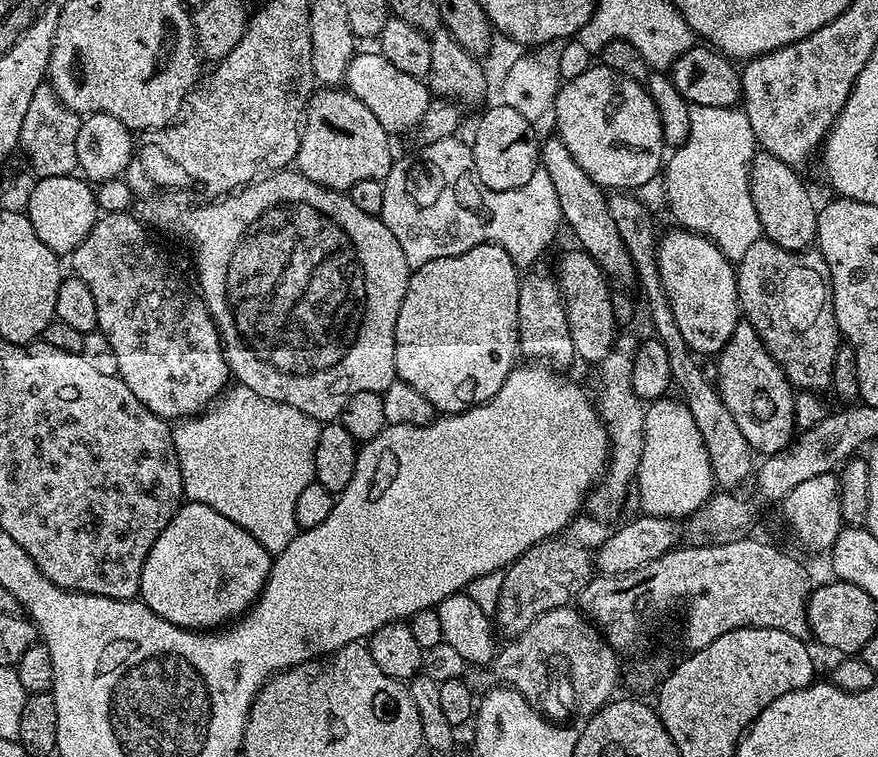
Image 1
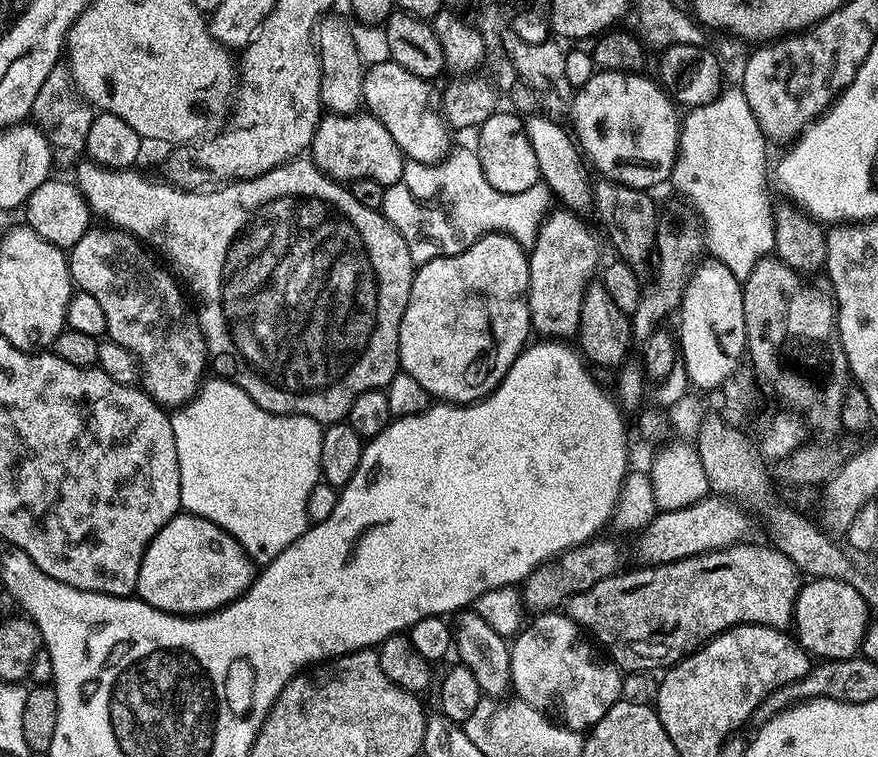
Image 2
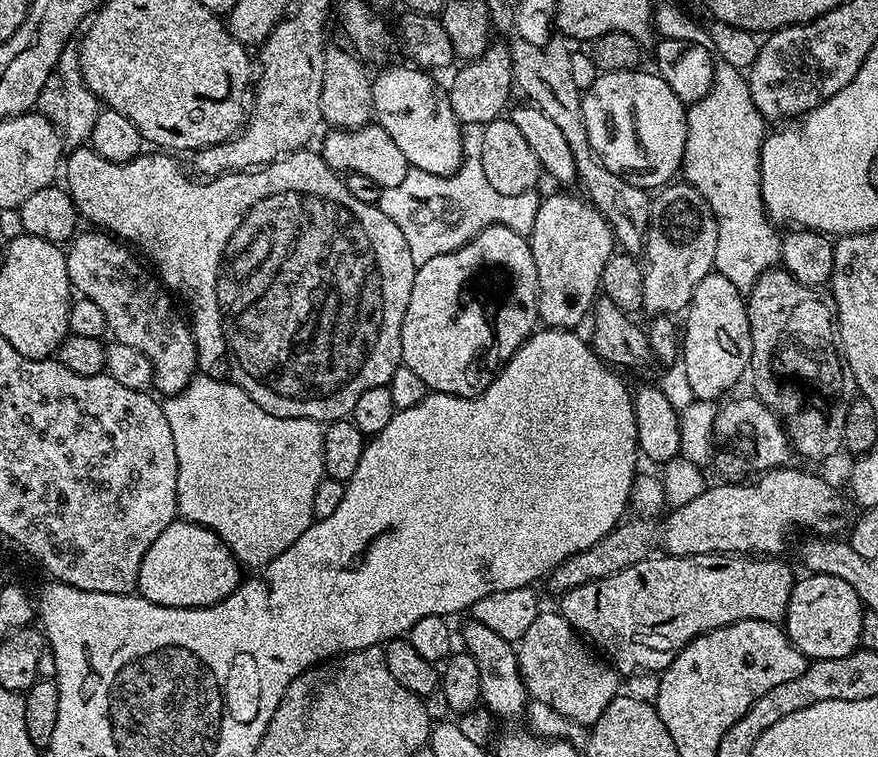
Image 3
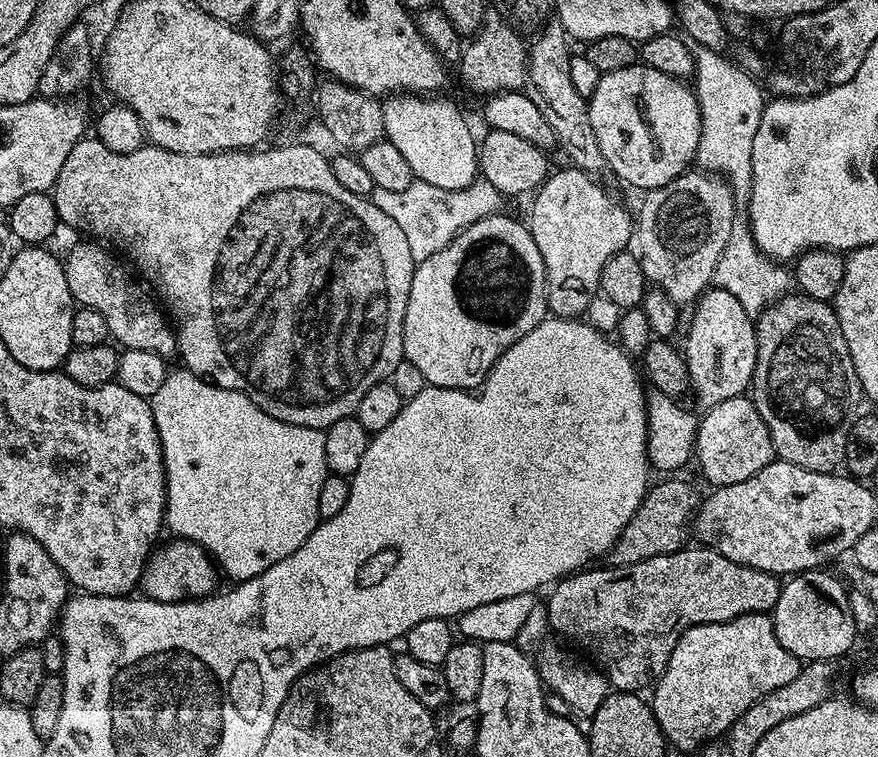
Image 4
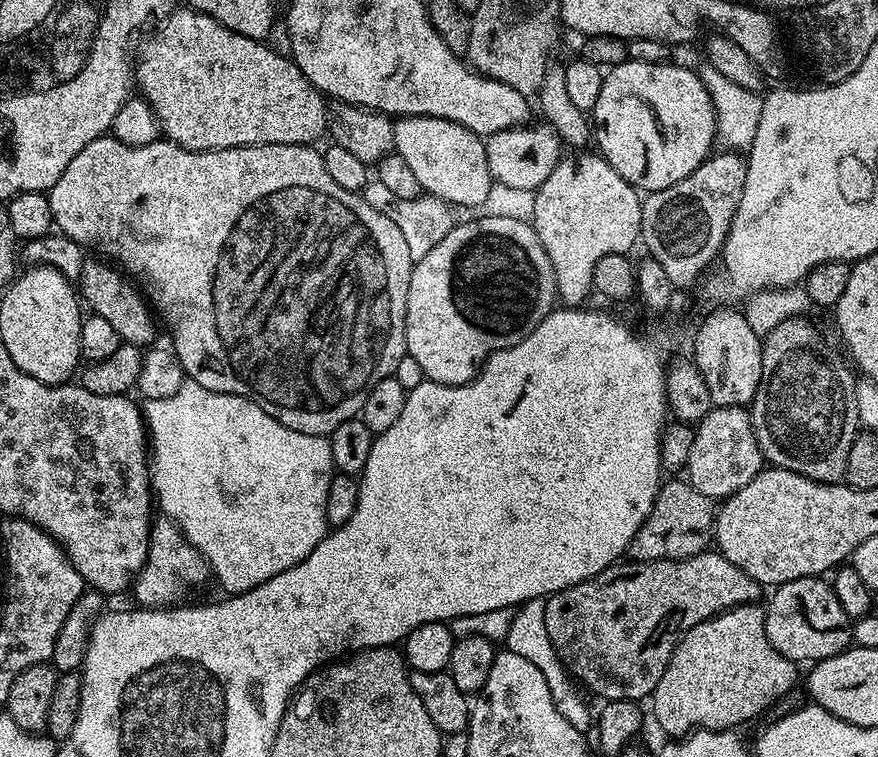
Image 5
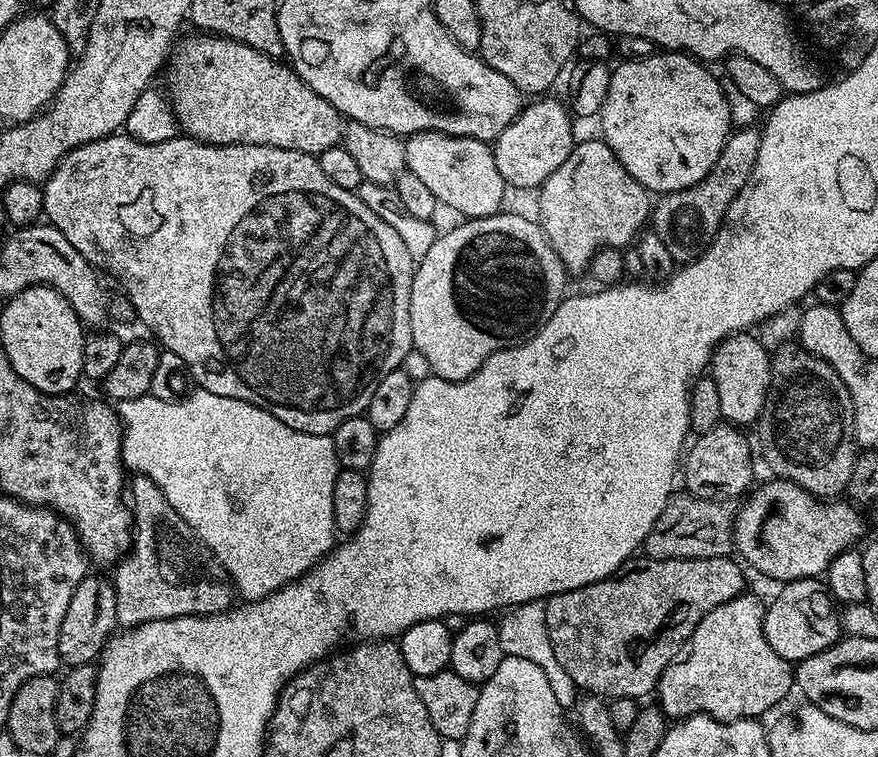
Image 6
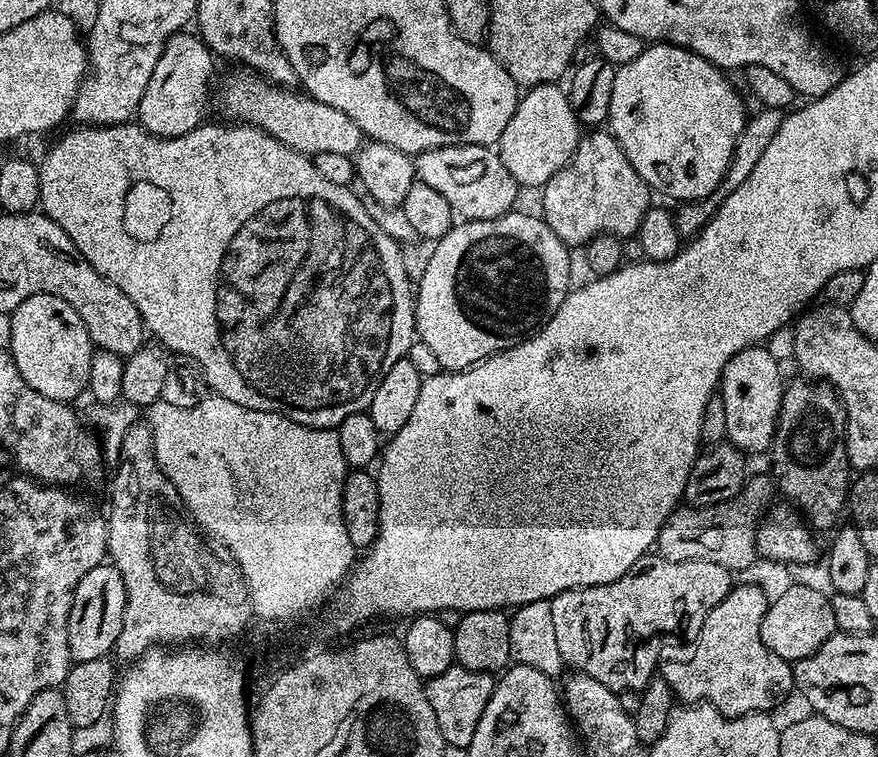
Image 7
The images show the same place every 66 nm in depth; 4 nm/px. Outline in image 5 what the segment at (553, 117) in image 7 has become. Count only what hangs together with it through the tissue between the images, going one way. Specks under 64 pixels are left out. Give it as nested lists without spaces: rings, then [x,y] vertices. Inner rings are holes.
[[[540,122],[537,128],[532,127],[511,128],[487,137],[484,146],[486,162],[497,185],[505,184],[516,192],[532,194],[542,186],[542,182],[546,182],[546,178],[550,178],[550,170],[558,166],[562,155],[562,141],[559,134],[544,122]]]

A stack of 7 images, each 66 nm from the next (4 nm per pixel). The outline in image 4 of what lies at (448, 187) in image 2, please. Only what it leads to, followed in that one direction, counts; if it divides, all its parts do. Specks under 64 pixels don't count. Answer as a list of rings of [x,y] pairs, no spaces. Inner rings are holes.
[[[477,178],[469,188],[462,190],[444,190],[442,186],[430,186],[425,180],[413,179],[406,190],[382,190],[377,187],[370,199],[378,210],[382,210],[382,214],[398,222],[402,234],[406,234],[410,254],[419,262],[438,254],[438,250],[446,247],[461,229],[487,216],[497,215],[501,211],[502,193],[483,178]]]

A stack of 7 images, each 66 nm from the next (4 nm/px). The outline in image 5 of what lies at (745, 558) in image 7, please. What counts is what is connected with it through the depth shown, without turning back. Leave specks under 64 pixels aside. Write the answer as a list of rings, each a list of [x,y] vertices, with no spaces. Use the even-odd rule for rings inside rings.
[[[687,479],[661,483],[654,506],[642,522],[638,534],[630,542],[627,555],[633,561],[641,560],[685,560],[709,551],[714,540],[717,505],[706,494],[698,494]]]

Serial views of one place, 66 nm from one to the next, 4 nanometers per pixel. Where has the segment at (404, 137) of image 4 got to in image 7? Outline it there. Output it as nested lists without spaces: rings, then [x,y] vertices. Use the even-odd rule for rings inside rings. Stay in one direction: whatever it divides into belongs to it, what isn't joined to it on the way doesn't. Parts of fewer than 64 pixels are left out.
[[[451,144],[419,153],[415,175],[419,183],[438,190],[450,202],[453,213],[464,220],[493,220],[517,207],[516,180],[500,161],[499,151],[482,144]]]

